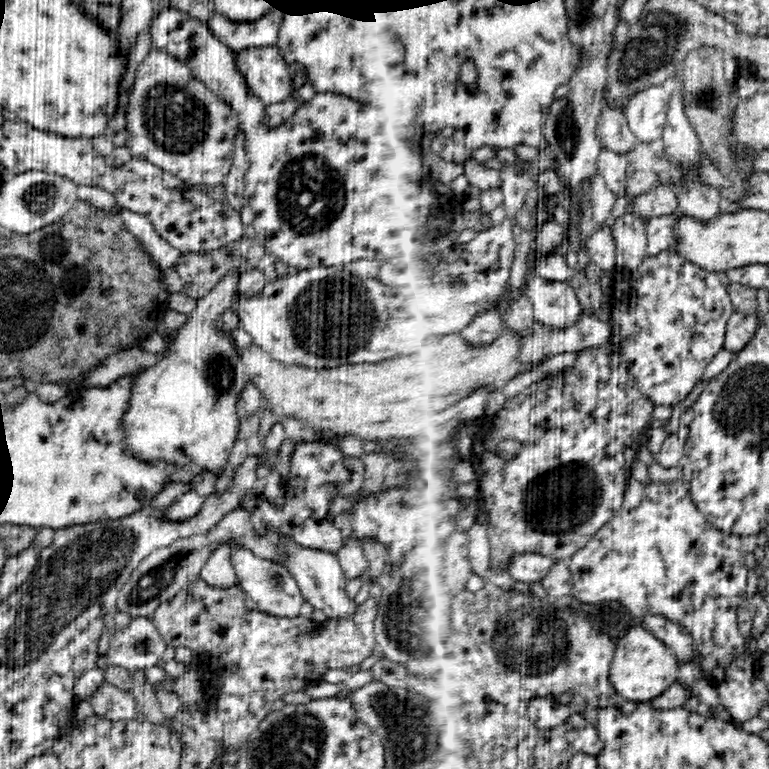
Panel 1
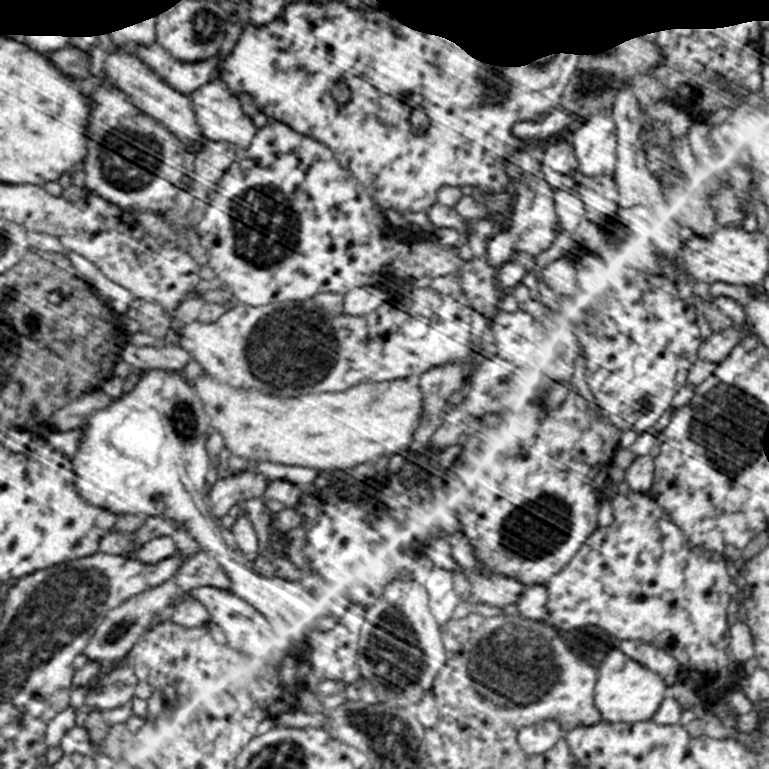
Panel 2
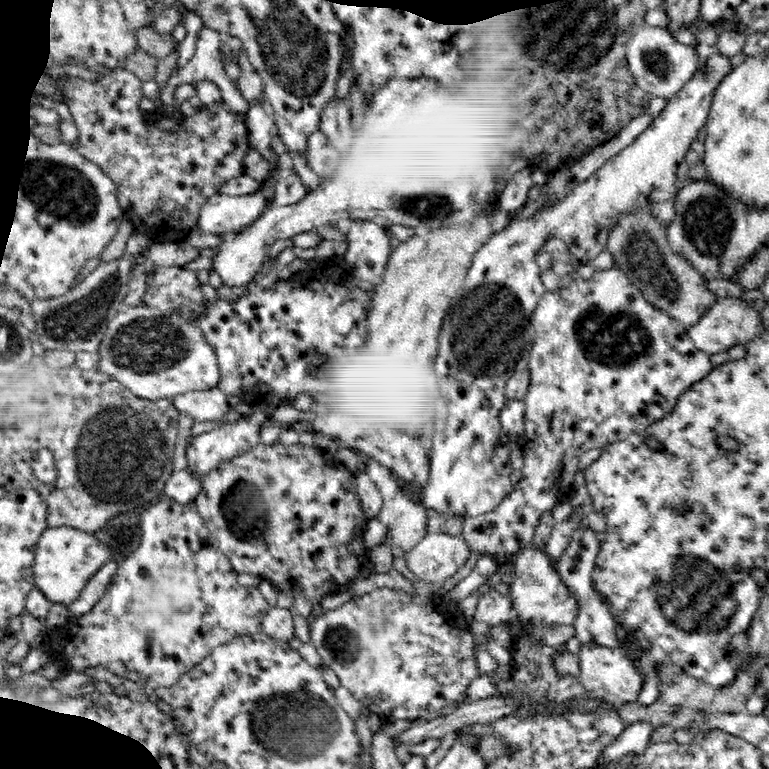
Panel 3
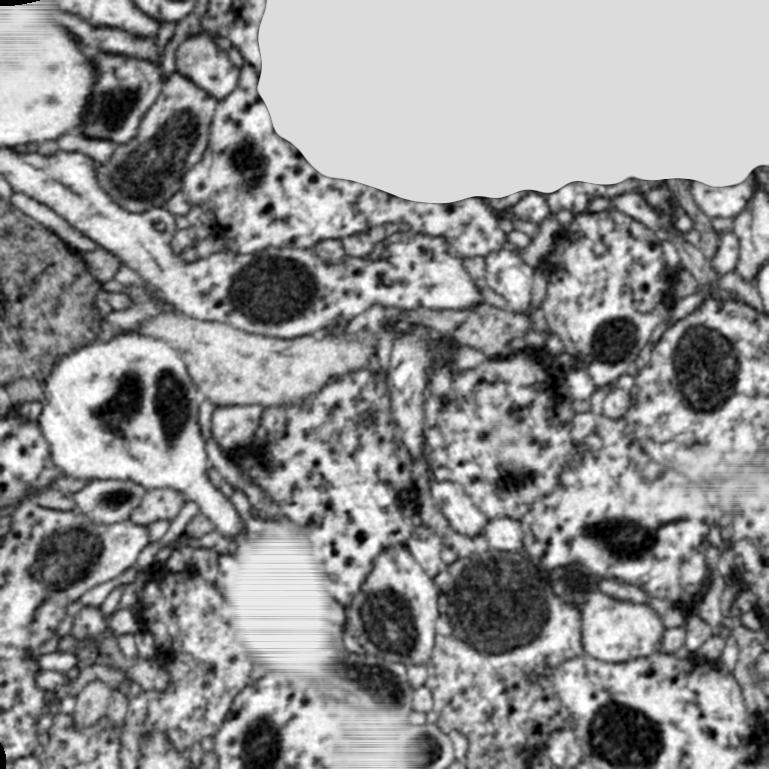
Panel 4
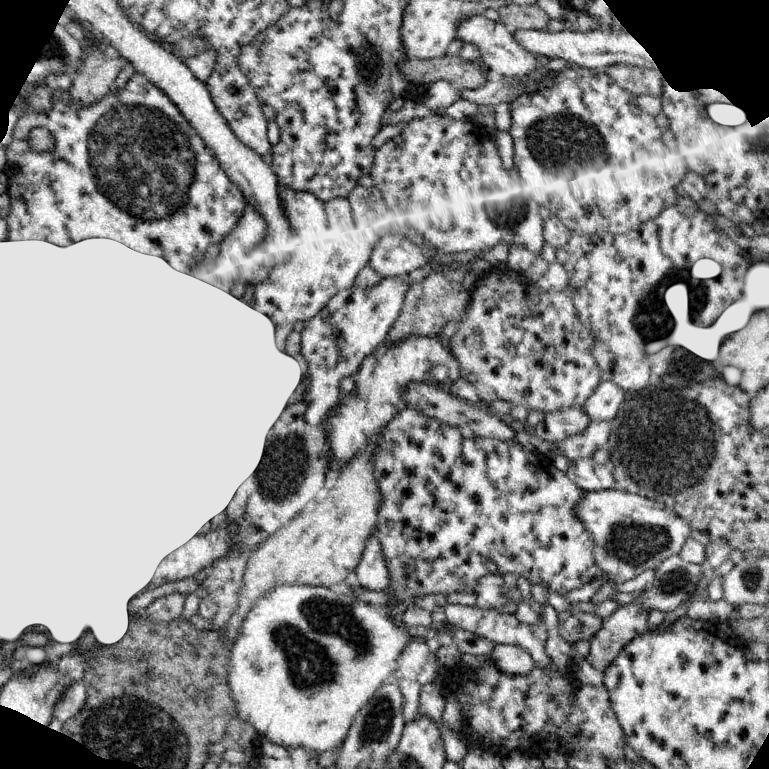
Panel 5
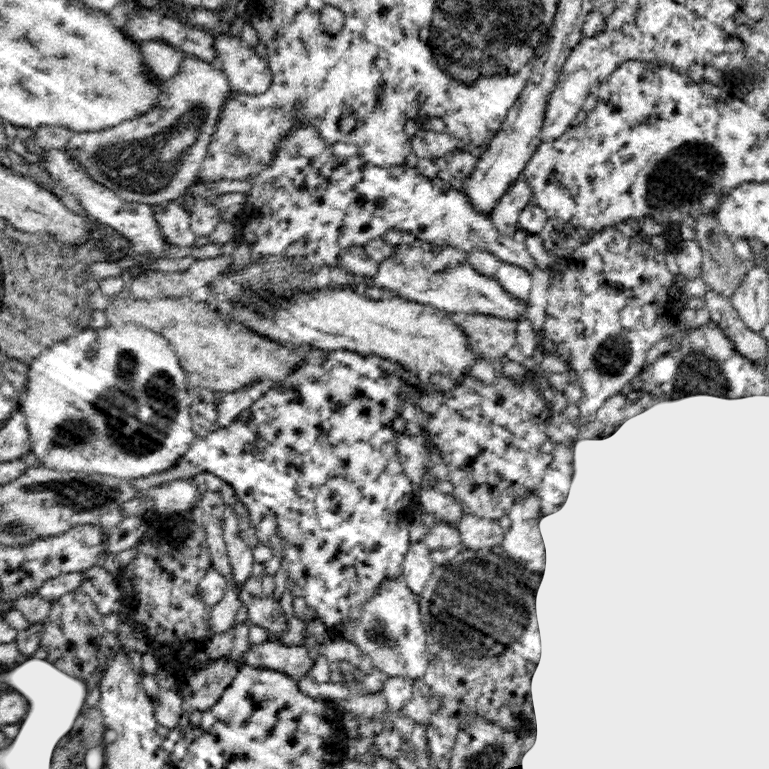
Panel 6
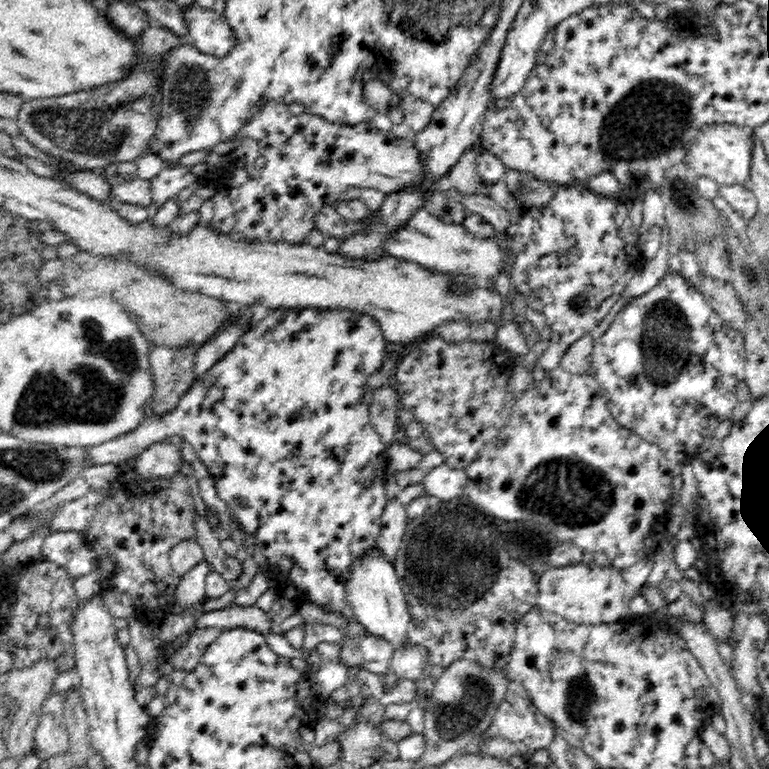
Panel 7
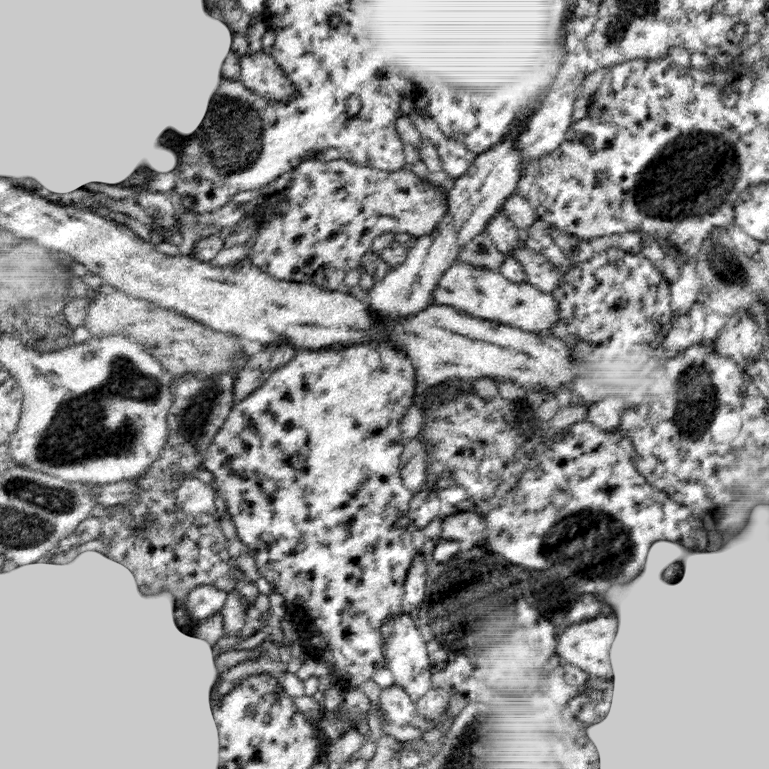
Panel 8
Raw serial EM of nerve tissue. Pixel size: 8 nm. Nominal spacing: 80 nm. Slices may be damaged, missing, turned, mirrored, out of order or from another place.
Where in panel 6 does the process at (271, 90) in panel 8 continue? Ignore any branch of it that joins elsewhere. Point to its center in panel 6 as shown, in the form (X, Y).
(249, 73)

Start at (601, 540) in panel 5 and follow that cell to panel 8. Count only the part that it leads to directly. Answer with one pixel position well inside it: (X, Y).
(406, 654)

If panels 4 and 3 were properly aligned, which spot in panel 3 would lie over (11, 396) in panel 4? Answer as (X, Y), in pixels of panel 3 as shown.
(463, 48)

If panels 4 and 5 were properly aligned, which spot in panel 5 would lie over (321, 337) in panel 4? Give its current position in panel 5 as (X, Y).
(349, 449)

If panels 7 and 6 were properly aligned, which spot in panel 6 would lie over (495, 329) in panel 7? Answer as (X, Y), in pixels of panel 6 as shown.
(527, 379)

